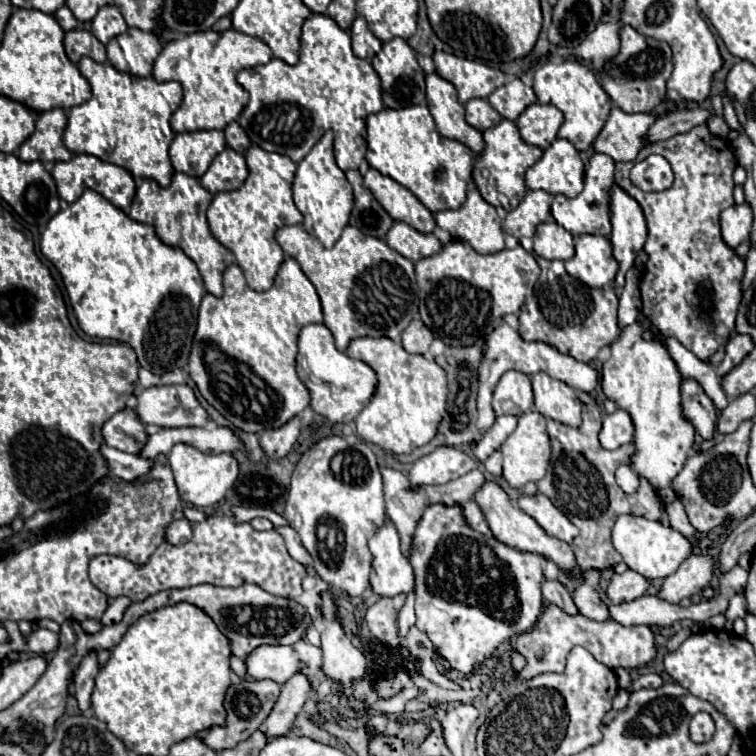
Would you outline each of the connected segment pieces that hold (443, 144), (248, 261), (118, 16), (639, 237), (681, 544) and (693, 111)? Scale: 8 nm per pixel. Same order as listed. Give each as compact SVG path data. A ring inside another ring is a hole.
M426 106L380 110L366 118L366 128L366 162L380 174L406 186L430 212L458 208L466 200L466 188L472 174L470 148L442 136Z
M250 146L244 158L248 164L246 182L238 190L218 192L208 206L206 216L214 238L234 252L248 286L254 290L268 290L284 260L284 252L274 240L274 232L286 224L302 224L302 214L292 200L296 164L288 156L266 152L260 146Z
M116 4L104 6L98 10L98 14L92 20L92 34L106 44L110 38L116 38L118 34L124 34L128 30L124 16Z
M620 186L612 188L612 250L614 258L620 264L620 270L614 278L614 288L622 288L626 282L626 272L634 266L636 252L644 248L648 238L648 228L640 204L624 194Z
M618 516L612 528L612 544L616 552L622 556L626 566L634 572L640 572L646 578L666 578L678 570L678 566L692 554L692 544L672 530L670 526L662 526L660 522L650 522L640 516Z
M684 108L684 110L674 110L664 116L660 116L648 130L648 140L658 142L658 140L668 140L676 134L684 134L692 130L694 126L706 124L710 118L710 112L706 108Z

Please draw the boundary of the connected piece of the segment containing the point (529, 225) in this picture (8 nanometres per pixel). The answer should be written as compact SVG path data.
M530 190L526 198L506 214L502 222L504 232L514 238L534 236L536 226L550 218L552 200L554 196L544 190Z

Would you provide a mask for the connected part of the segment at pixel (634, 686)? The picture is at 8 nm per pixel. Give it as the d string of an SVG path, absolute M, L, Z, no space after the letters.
M642 674L636 680L632 680L632 684L626 688L626 692L638 692L642 688L658 688L662 684L662 678L658 674Z

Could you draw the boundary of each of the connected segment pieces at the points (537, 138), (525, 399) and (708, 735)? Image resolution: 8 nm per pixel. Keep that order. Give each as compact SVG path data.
M540 102L528 106L516 120L522 138L528 144L534 144L542 150L546 150L556 140L562 122L564 122L564 114L560 114L556 106L548 106Z
M508 370L500 382L494 388L494 412L496 416L502 416L502 404L504 402L512 402L520 412L528 412L534 406L534 396L532 396L532 386L530 386L530 378L518 370Z
M696 714L690 722L690 738L698 744L712 740L714 736L714 720L710 714Z

